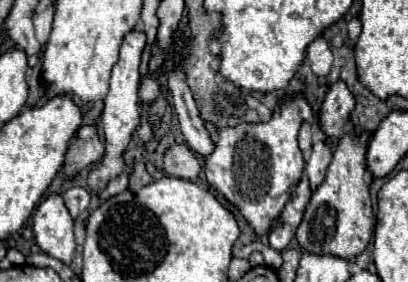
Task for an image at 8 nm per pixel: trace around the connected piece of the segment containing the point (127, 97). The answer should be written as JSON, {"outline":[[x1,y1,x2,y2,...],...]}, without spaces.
{"outline":[[133,29,123,45,121,45,121,57,119,57,119,63,113,67,111,71,111,87,109,87,109,93,105,97,105,109,103,109,103,115,101,115,101,125,103,125,103,133,105,133,105,157,101,159,101,165,91,169,89,171,89,187,93,193,101,193,107,183,111,179,115,179,119,173,123,173,125,169,125,151,127,151,127,145,135,133,135,129,139,127,139,121,141,121,141,115,139,115,139,63,141,63,141,53,143,53,143,47,145,47,145,33]]}

